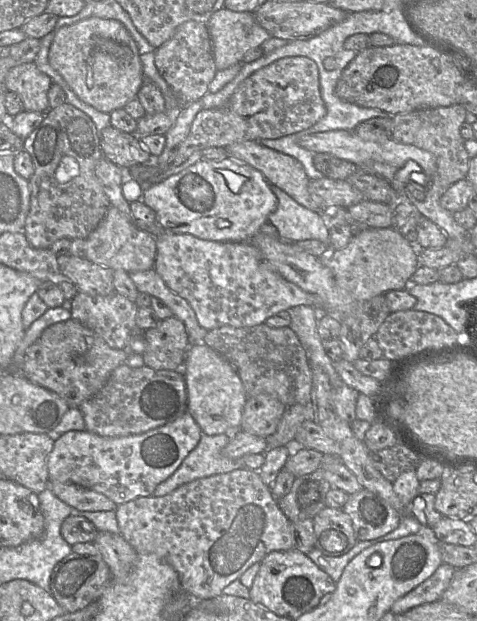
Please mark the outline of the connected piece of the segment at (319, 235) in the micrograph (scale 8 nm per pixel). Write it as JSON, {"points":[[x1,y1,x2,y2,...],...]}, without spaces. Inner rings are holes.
{"points":[[272,184,270,186,278,204,268,221,277,228,280,238,292,243,315,239,329,246,329,228,323,212,311,211,279,187]]}

